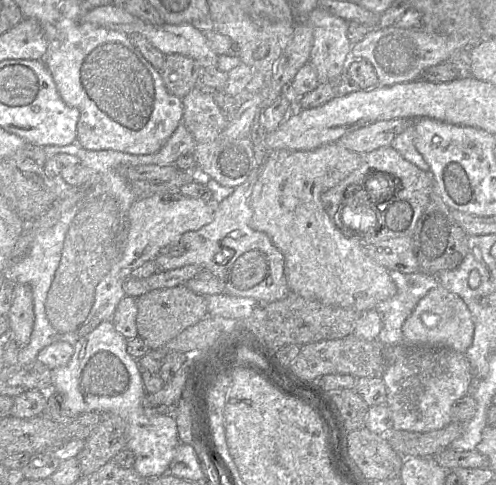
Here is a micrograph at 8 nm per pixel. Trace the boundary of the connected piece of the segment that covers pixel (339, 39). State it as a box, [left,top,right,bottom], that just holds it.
[305,7,353,83]

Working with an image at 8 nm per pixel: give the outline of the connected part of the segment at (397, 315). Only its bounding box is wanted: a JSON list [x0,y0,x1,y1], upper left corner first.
[374,270,439,345]

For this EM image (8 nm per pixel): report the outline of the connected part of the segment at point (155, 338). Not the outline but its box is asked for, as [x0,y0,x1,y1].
[136,285,208,350]

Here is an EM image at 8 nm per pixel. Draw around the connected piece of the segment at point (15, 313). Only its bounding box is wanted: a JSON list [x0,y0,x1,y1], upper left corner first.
[7,284,34,348]

